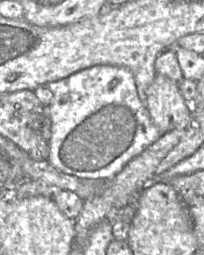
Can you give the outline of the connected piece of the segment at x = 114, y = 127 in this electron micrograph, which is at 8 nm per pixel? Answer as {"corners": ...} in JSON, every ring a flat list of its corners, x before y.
{"corners":[[95,65,50,82,53,94,46,113,51,119,48,162,64,174,111,180,162,133,138,95,134,75,126,67]]}

